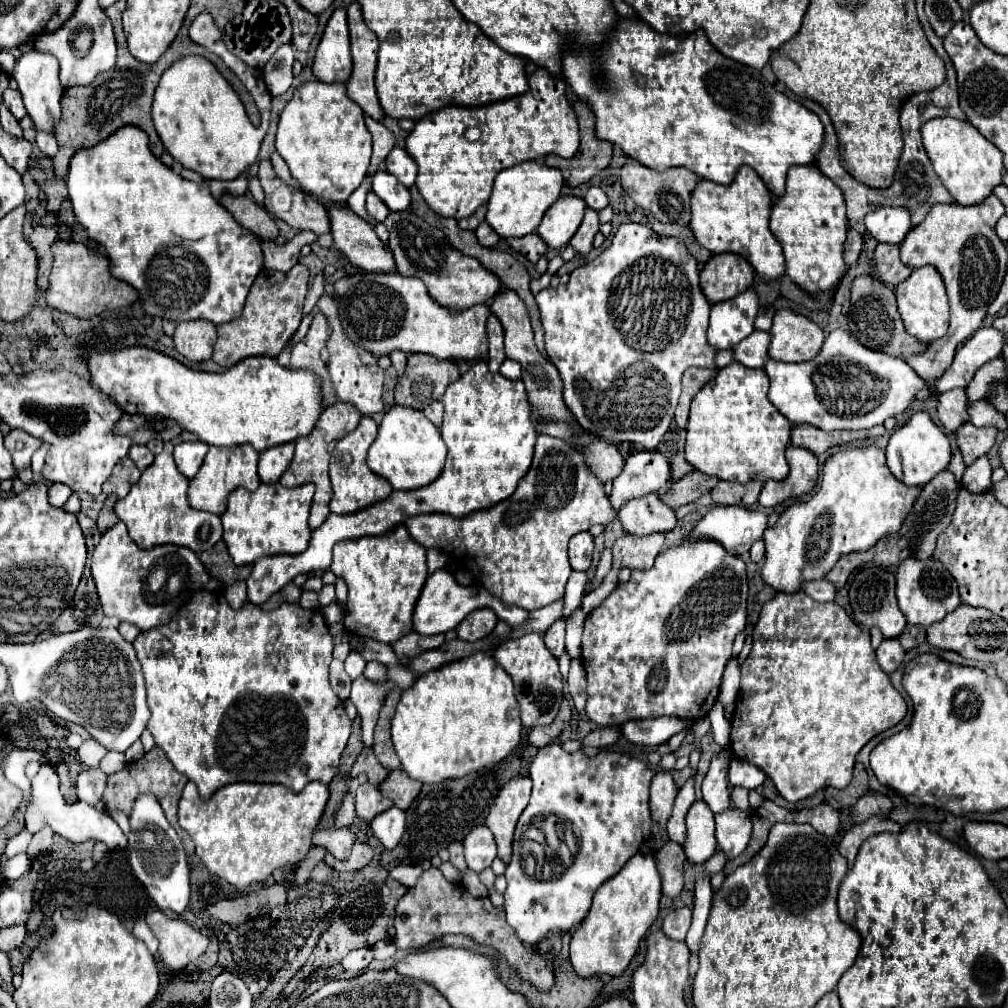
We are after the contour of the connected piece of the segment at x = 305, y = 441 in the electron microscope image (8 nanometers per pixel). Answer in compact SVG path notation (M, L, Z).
M335 403L331 407L327 407L323 411L323 415L319 417L315 429L311 435L307 437L301 437L295 441L295 457L289 465L289 469L281 475L279 483L283 487L299 487L299 485L305 485L305 483L315 483L317 491L315 491L315 497L313 497L313 511L311 511L311 517L309 517L309 527L311 529L317 529L319 525L323 525L323 521L327 519L327 515L331 513L329 511L329 501L333 497L333 491L331 491L331 481L329 481L329 457L331 457L331 451L335 449L337 441L351 433L359 421L361 421L361 413L355 405L351 403Z

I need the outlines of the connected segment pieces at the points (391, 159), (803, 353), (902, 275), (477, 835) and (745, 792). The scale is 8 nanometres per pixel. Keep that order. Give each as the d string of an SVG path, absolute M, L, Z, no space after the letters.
M395 147L387 159L385 159L385 167L391 175L395 175L403 185L411 187L415 183L417 177L417 163L415 159L403 149L403 147Z
M791 309L775 311L769 333L769 357L787 363L803 363L813 359L825 339L821 327Z
M879 243L875 247L875 253L873 253L873 263L875 263L875 267L873 267L871 277L879 279L881 283L891 285L891 287L897 287L913 271L911 267L901 263L899 245L883 245L883 243Z
M485 825L471 829L463 841L463 847L465 847L465 861L469 869L475 873L481 873L483 869L491 867L493 859L497 857L493 833Z
M733 787L731 799L733 799L733 807L737 807L737 809L749 809L749 789L745 789L745 787Z

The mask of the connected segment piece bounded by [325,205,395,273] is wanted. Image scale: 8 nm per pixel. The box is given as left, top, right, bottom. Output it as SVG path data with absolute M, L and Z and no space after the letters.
M325 205L329 219L331 219L331 235L333 235L333 245L337 251L341 251L355 267L369 271L369 273L389 273L395 271L395 261L393 253L383 247L379 241L373 225L369 225L365 219L361 219L357 213L345 207L335 207L335 205Z

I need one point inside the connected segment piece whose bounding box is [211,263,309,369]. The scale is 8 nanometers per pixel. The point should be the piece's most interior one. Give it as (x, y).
(272, 313)

